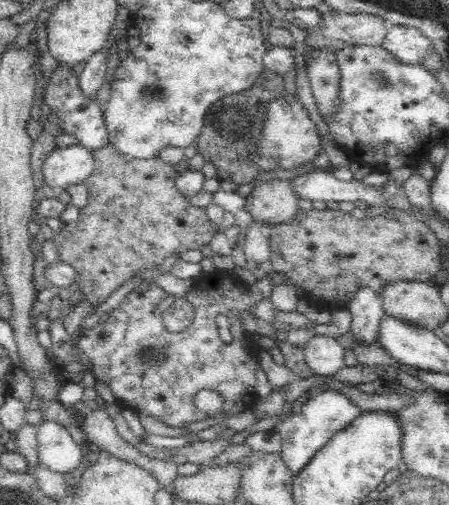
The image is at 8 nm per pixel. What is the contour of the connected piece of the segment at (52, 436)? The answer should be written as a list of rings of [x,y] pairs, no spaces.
[[[47,420],[37,426],[39,462],[60,475],[78,467],[82,456],[82,449],[66,428],[66,425]]]

